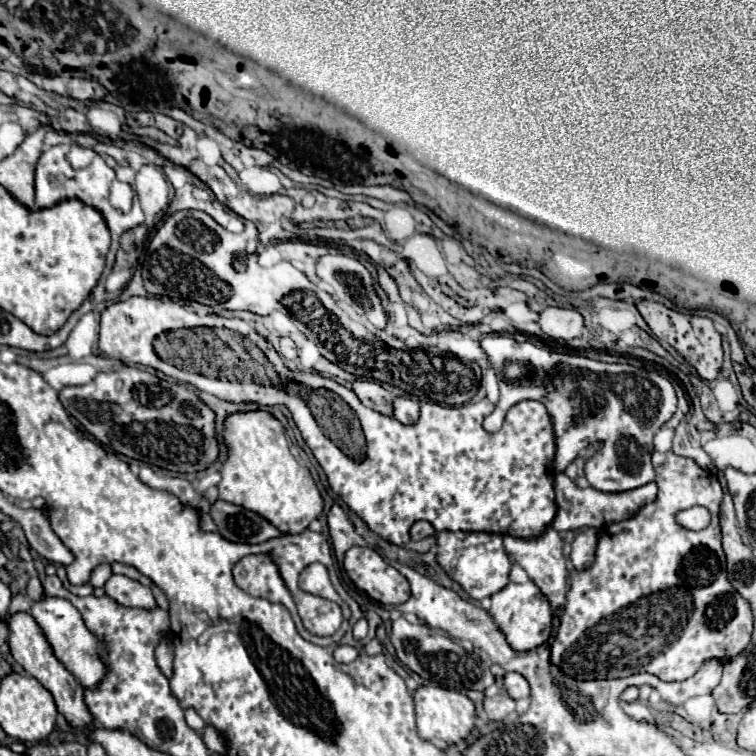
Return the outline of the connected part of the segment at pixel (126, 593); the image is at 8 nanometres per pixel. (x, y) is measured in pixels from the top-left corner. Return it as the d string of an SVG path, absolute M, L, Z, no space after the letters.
M112 576L106 582L106 594L110 598L114 598L118 604L122 606L132 606L132 608L146 608L146 610L154 610L156 608L156 600L152 596L152 590L142 586L136 580L130 580L126 576Z

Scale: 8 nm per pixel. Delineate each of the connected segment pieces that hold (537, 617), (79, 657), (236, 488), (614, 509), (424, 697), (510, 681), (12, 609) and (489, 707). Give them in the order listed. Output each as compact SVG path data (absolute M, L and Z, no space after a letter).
M528 580L526 584L510 582L506 588L496 592L492 596L490 614L500 626L500 630L506 634L510 646L518 652L538 648L542 642L548 640L548 634L552 632L552 606L548 598L542 594L542 590L534 586L532 580Z
M44 596L42 600L32 602L30 614L36 620L36 624L40 626L48 644L52 646L54 656L66 666L66 670L70 670L80 680L80 684L84 688L94 690L94 686L98 686L98 682L102 682L102 678L106 678L106 660L104 660L106 644L102 642L102 638L94 638L94 634L90 634L90 630L86 630L82 616L66 598Z
M266 412L232 414L224 422L224 438L230 448L218 484L220 498L262 514L282 534L300 534L323 512L324 502L308 468L300 466L288 450L282 424Z
M564 472L556 474L554 488L556 488L558 514L556 514L554 522L552 522L552 528L558 530L558 532L564 532L564 530L575 531L582 528L582 526L590 526L590 528L602 530L604 526L609 526L612 522L620 522L620 520L626 520L626 518L634 516L640 506L644 506L646 502L654 500L654 496L656 496L656 490L642 490L642 486L634 488L634 490L618 492L618 494L614 494L614 492L606 494L602 490L594 490L592 486L590 488L580 488Z
M420 686L414 692L414 706L416 706L416 724L418 724L418 734L424 740L446 740L448 744L458 744L470 736L474 730L476 722L476 712L474 712L474 702L454 690L446 690L440 686Z
M508 672L504 676L504 688L506 692L518 700L518 698L524 698L524 696L530 696L530 686L526 682L526 678L522 674L516 674L516 672Z
M17 594L16 596L13 596L11 604L8 609L9 614L15 614L20 611L27 611L30 609L30 605L26 599L26 596L22 594Z
M500 692L494 698L486 698L484 700L484 710L486 710L488 718L496 720L496 722L500 722L506 716L510 716L514 712L514 708L516 708L516 702L508 694L504 694L504 692Z

